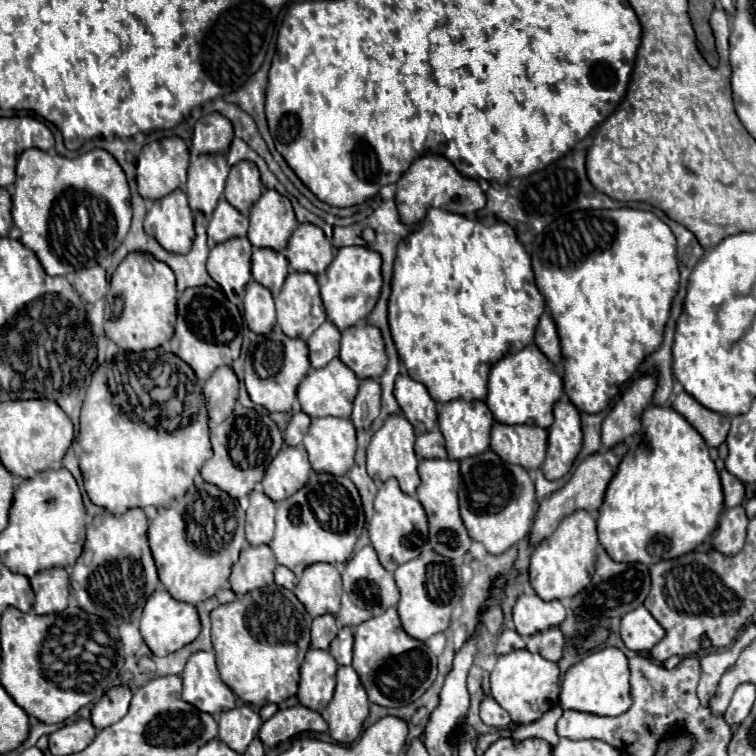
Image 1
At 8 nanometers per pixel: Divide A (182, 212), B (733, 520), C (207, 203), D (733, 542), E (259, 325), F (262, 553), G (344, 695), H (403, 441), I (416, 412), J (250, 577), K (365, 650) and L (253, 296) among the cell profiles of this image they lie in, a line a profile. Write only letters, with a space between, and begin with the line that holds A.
A
B D
C
E L
F J
G
H
I
K

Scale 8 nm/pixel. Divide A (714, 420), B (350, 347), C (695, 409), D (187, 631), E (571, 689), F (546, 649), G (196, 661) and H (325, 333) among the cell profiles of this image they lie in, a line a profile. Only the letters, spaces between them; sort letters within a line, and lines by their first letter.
A C
B
D
E
F
G
H

